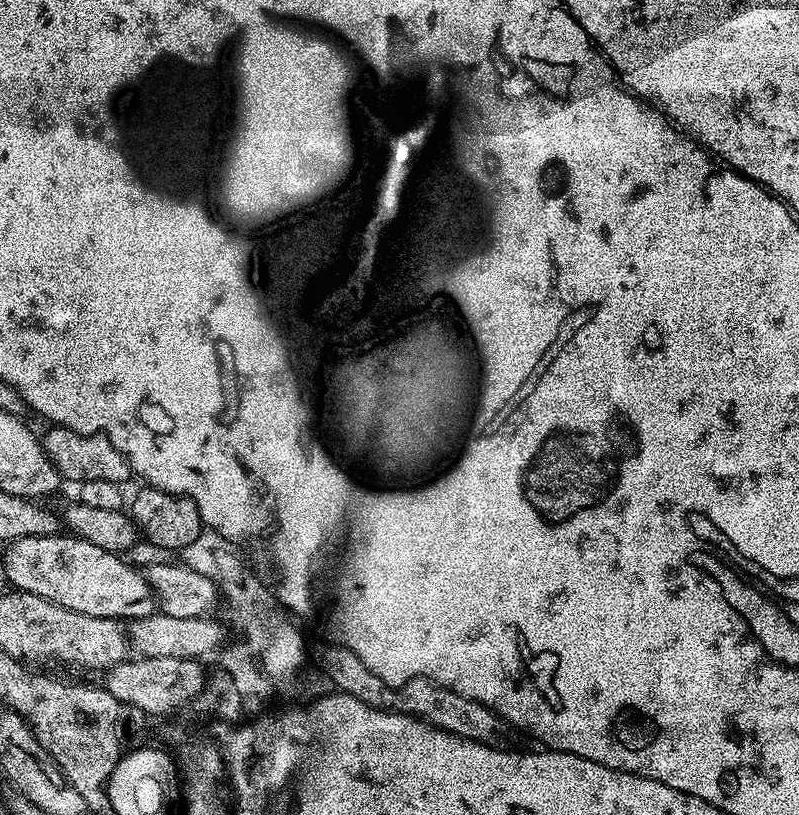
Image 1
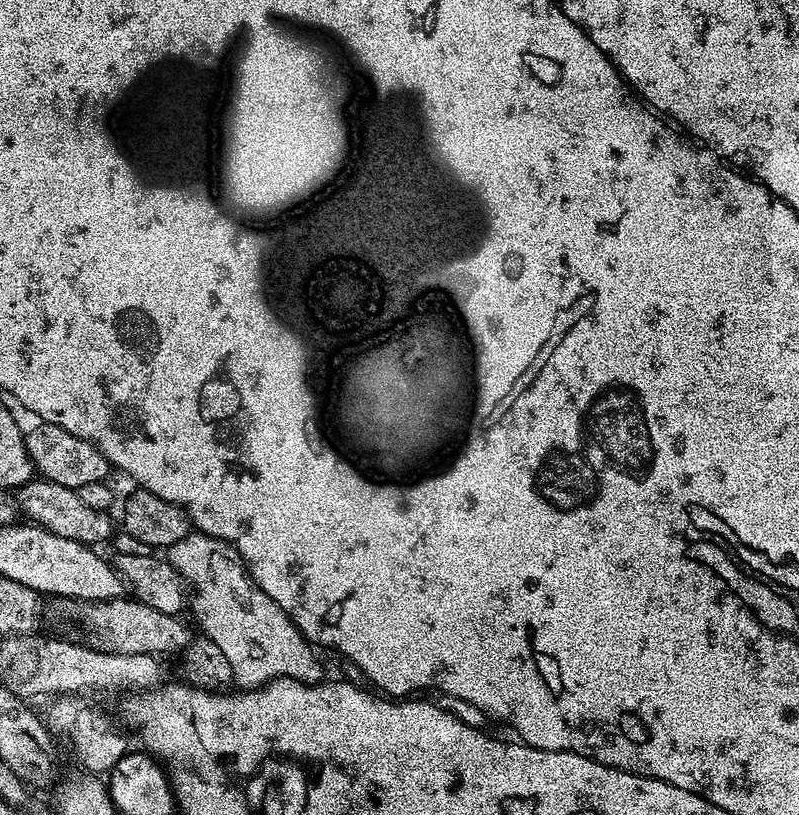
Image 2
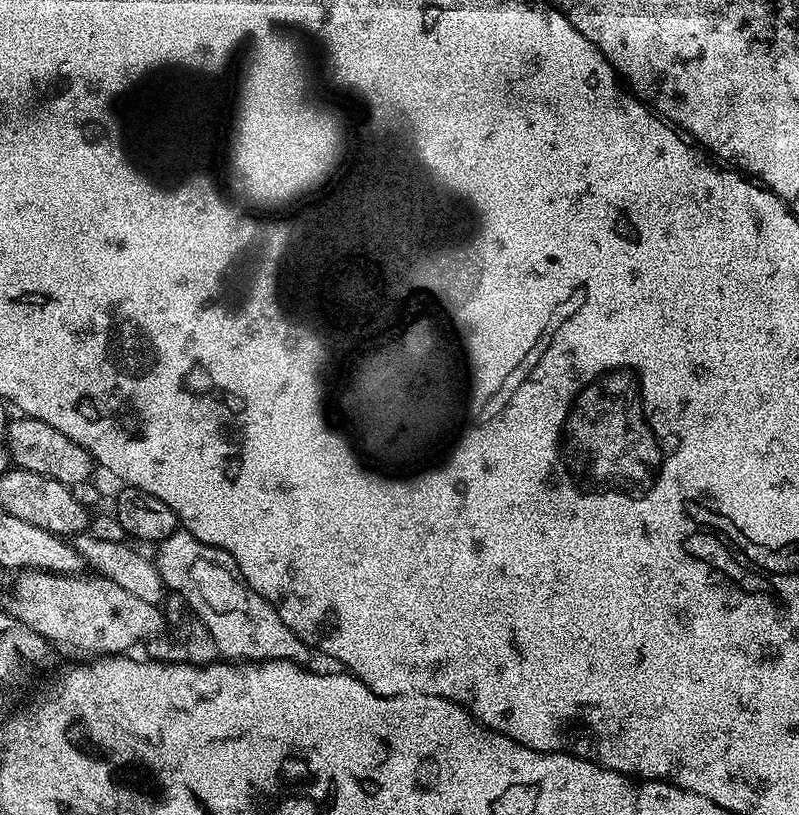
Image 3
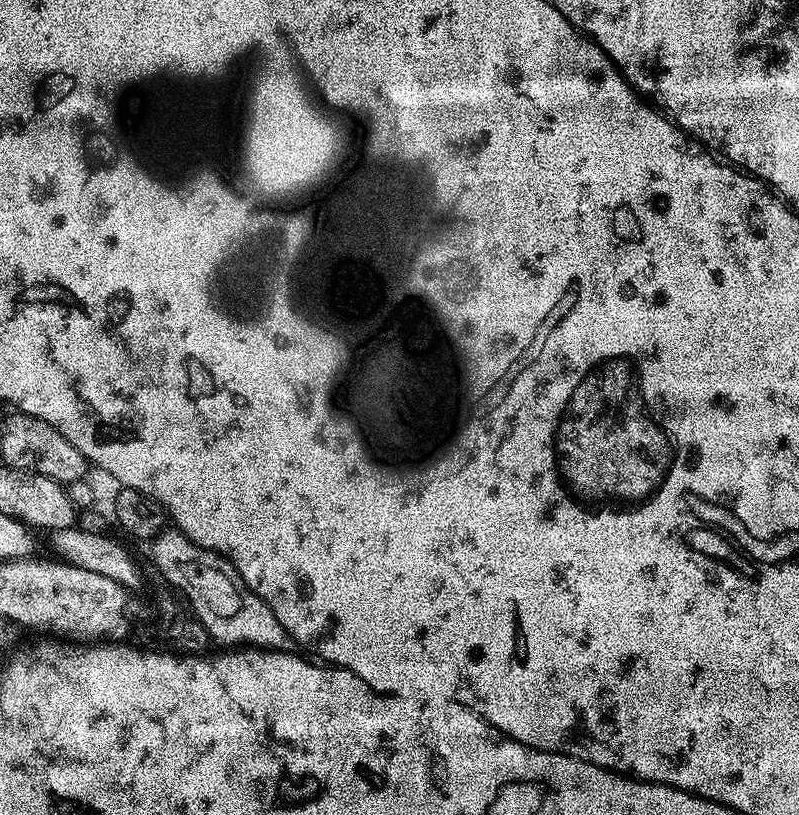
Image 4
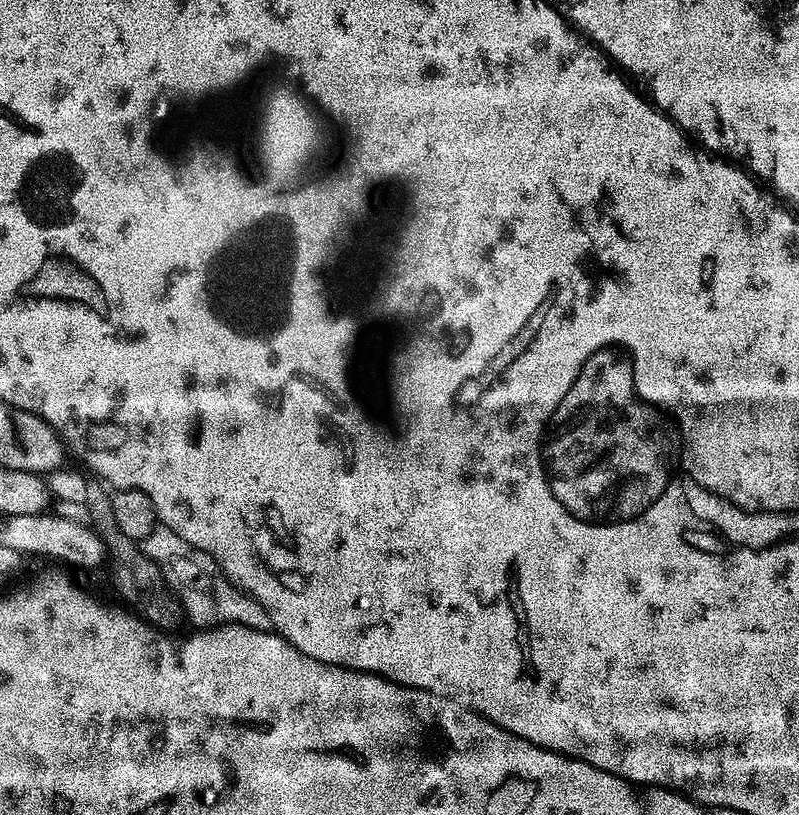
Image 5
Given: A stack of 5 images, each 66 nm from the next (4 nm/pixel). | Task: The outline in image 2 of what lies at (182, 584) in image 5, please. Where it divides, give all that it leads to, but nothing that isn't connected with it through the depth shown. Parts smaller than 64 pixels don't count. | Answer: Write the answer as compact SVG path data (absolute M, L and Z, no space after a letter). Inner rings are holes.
M192 530L186 538L182 538L182 542L174 542L174 546L167 549L166 559L174 566L174 570L178 570L178 574L190 589L190 612L192 608L197 622L200 623L199 631L210 637L222 649L222 654L226 654L226 662L230 662L232 667L233 681L241 689L260 688L272 680L281 680L283 676L291 680L301 680L303 684L321 683L320 660L312 653L315 652L313 645L300 633L286 610L282 610L282 606L278 606L274 598L267 596L253 582L244 561L232 545L207 536L205 532Z

